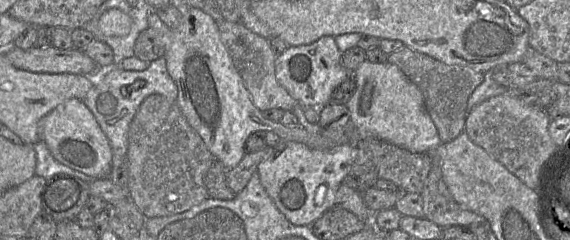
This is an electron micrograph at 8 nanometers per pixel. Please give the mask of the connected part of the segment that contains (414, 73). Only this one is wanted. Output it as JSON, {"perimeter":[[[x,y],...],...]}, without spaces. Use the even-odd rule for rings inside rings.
{"perimeter":[[[407,46],[387,57],[387,62],[395,64],[421,91],[441,143],[448,143],[465,129],[467,101],[484,80],[484,74],[469,67],[445,64]]]}

